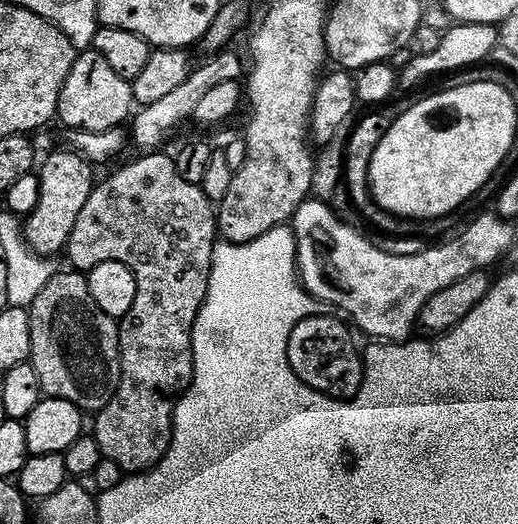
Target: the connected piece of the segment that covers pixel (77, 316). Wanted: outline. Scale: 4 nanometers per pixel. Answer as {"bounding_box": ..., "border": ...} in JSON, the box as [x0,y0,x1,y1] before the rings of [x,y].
{"bounding_box":[28,271,122,411],"border":[[[56,271],[40,295],[28,306],[32,327],[30,365],[36,367],[40,387],[47,397],[68,399],[83,411],[97,411],[112,399],[122,378],[118,354],[118,321],[104,315],[88,292],[86,273]]]}

